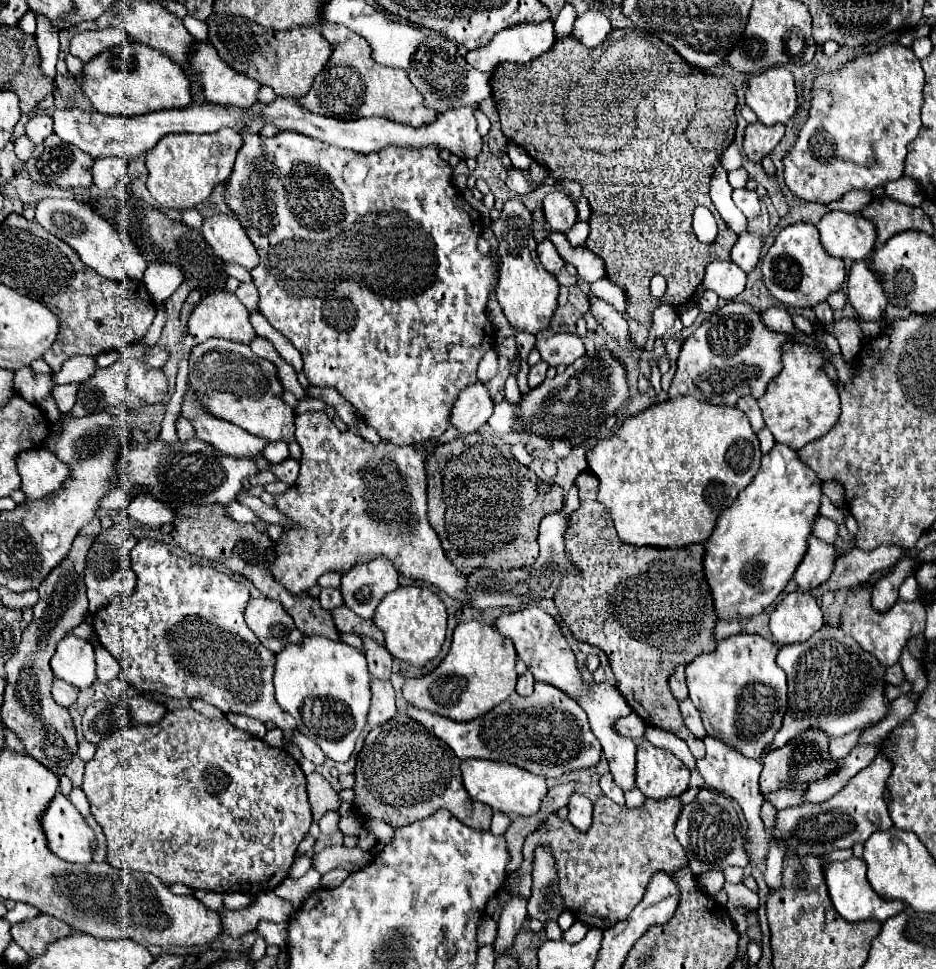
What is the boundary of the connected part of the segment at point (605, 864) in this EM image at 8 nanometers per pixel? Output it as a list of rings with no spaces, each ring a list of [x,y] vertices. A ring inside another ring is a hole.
[[[600,796],[594,802],[594,820],[586,832],[576,830],[568,820],[558,818],[556,812],[548,814],[538,830],[526,836],[522,848],[524,862],[516,872],[508,874],[506,890],[518,898],[530,898],[534,848],[538,844],[548,844],[558,860],[560,890],[568,910],[586,926],[608,930],[628,918],[634,906],[642,900],[652,874],[662,870],[676,872],[688,866],[686,852],[674,836],[674,824],[680,810],[682,802],[678,798],[648,798],[640,808],[626,808]]]

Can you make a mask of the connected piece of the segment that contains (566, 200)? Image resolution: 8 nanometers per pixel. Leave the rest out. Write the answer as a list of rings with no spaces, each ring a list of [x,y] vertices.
[[[552,192],[544,198],[544,218],[554,232],[566,232],[576,222],[576,206],[564,192]]]

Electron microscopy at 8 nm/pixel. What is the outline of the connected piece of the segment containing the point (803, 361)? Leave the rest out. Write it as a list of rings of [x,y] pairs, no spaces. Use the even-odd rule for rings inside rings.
[[[786,342],[782,346],[782,372],[768,384],[766,394],[758,400],[764,422],[776,442],[794,446],[796,450],[822,438],[840,416],[840,394],[826,374],[826,358],[818,348]]]

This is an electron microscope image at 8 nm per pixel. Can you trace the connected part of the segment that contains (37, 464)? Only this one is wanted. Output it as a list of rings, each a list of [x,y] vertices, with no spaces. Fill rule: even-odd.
[[[44,446],[24,450],[18,456],[16,466],[22,478],[20,490],[26,494],[26,500],[44,498],[48,492],[58,490],[60,484],[68,478],[68,466],[64,466]]]

